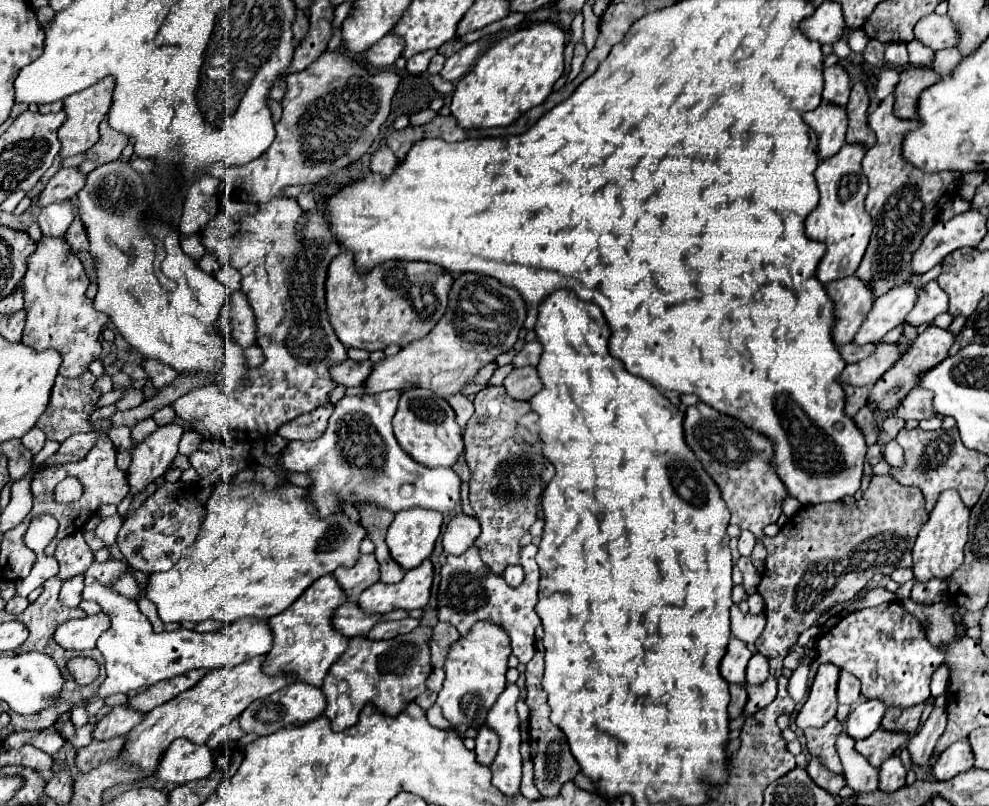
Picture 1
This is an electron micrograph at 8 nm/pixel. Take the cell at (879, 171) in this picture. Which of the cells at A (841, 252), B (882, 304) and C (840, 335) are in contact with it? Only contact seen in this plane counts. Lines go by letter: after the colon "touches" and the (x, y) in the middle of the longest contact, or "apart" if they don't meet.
A: touches (866, 210)
B: touches (895, 286)
C: touches (866, 285)

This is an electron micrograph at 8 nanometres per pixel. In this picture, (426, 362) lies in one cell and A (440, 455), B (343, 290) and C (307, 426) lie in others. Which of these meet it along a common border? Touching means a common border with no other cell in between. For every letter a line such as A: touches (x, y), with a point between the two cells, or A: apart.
A: touches (425, 388)
B: touches (438, 320)
C: apart

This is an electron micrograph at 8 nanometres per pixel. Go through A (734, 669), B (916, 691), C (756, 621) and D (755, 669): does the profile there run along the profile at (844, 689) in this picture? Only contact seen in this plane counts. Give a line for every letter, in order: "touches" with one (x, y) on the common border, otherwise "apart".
A: apart
B: touches (856, 678)
C: apart
D: apart

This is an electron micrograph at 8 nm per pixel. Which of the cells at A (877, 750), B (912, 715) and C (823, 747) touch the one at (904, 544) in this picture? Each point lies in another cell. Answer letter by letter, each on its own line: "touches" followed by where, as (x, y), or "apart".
A: apart
B: apart
C: apart

